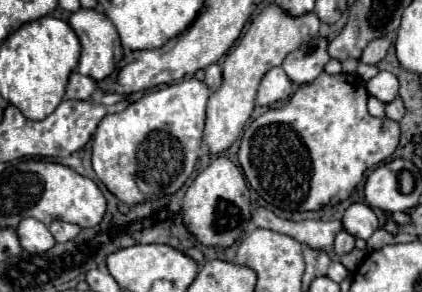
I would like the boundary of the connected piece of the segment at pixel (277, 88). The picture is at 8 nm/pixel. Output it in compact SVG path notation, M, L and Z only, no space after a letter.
M275 66L263 76L263 80L259 84L257 104L271 106L275 102L285 100L289 94L291 94L291 80L287 78L287 74L279 66Z

